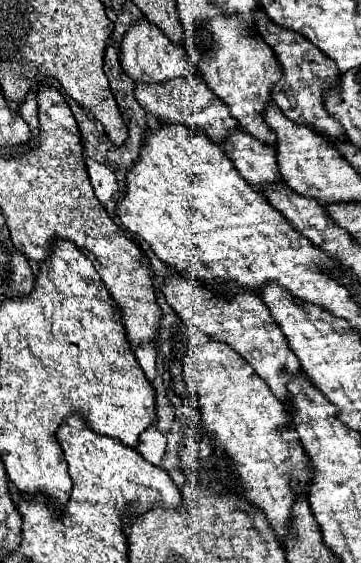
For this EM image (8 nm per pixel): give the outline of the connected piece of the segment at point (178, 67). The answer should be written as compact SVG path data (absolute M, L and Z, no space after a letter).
M139 20L125 34L121 42L121 66L135 84L163 84L173 78L185 78L193 70L191 62L185 56L185 48L173 46L169 38L157 26L149 24L147 20Z

